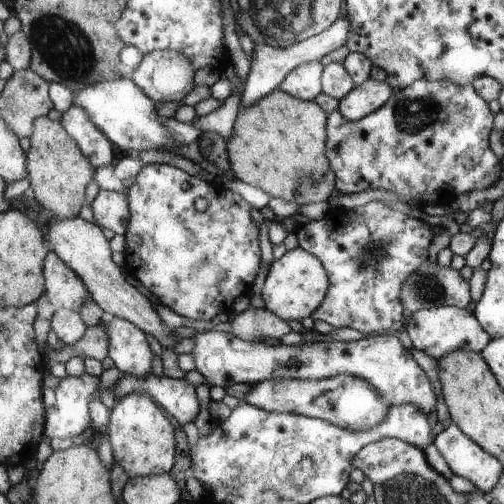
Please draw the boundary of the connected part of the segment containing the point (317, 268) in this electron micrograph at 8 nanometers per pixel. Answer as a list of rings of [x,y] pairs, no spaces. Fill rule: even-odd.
[[[297,247],[286,251],[280,259],[269,265],[261,297],[265,308],[282,320],[302,321],[321,306],[328,294],[329,286],[329,274],[321,260],[313,253]]]

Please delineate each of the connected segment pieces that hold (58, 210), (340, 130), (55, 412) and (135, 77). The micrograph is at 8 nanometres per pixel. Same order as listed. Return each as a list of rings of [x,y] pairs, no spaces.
[[[38,117],[34,120],[34,130],[30,136],[30,151],[27,155],[27,176],[30,178],[30,190],[36,202],[50,214],[58,218],[73,219],[87,205],[86,189],[94,178],[97,166],[81,151],[77,141],[58,122],[50,118]]]
[[[418,79],[409,87],[395,90],[388,103],[357,121],[346,120],[333,110],[328,114],[328,157],[337,177],[336,190],[344,194],[381,190],[416,200],[421,208],[427,204],[448,207],[454,196],[488,189],[503,178],[500,160],[488,146],[490,132],[489,102],[472,84],[454,84],[452,80]]]
[[[88,373],[60,379],[54,404],[46,408],[46,438],[74,438],[90,427],[90,400],[100,398],[99,377]]]
[[[162,50],[146,53],[130,79],[157,103],[180,102],[195,86],[195,71],[182,52]]]

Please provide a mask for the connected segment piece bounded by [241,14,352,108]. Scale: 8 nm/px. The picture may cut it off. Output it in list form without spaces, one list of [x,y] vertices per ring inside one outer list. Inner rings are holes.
[[[348,14],[338,19],[332,26],[326,28],[325,31],[304,39],[297,41],[292,46],[287,48],[276,48],[266,42],[262,44],[254,44],[252,56],[250,56],[250,72],[246,76],[246,82],[243,84],[241,108],[250,108],[252,104],[256,104],[260,98],[264,98],[268,93],[278,89],[278,85],[296,68],[301,64],[320,62],[324,56],[330,54],[332,50],[344,46],[350,38],[350,18]]]

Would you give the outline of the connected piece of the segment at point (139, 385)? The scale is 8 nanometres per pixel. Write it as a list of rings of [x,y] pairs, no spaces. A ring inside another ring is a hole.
[[[153,373],[148,378],[122,374],[116,382],[115,397],[124,398],[130,392],[146,392],[148,396],[154,396],[156,403],[170,412],[170,416],[174,416],[182,427],[201,419],[195,387],[188,380],[156,376]]]

